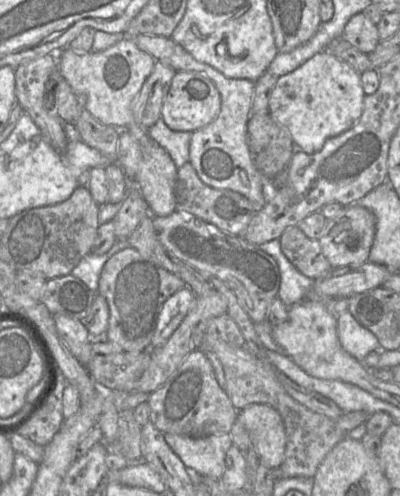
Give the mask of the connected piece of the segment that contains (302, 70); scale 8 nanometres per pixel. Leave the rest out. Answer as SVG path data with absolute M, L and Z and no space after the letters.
M321 51L290 73L278 77L269 99L270 116L289 133L296 150L314 154L327 139L352 128L363 111L360 73L331 51Z

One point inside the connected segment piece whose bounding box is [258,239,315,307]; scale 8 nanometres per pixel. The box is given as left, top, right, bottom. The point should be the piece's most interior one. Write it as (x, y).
(294, 287)

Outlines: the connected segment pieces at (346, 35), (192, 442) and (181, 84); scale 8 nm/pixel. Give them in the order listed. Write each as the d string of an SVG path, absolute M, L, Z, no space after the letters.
M362 12L349 19L341 38L366 54L372 52L380 42L377 25Z
M164 433L171 450L195 477L220 479L225 469L225 458L233 445L230 433L193 437Z
M176 71L164 99L161 118L173 131L197 131L216 119L221 110L221 96L215 84L198 72Z

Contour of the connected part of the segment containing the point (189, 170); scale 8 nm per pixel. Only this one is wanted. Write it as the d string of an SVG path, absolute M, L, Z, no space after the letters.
M189 161L178 168L176 208L234 236L243 236L251 220L260 211L257 205L235 191L215 189L203 183Z

